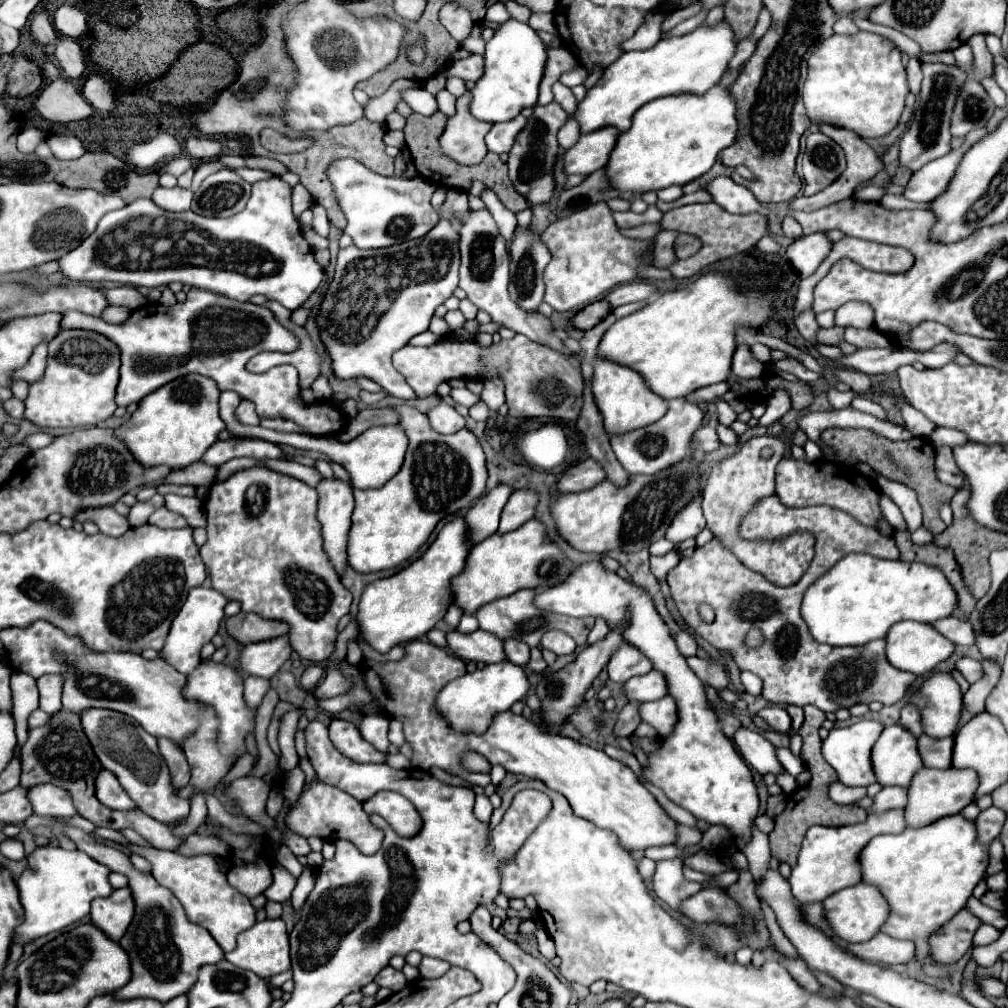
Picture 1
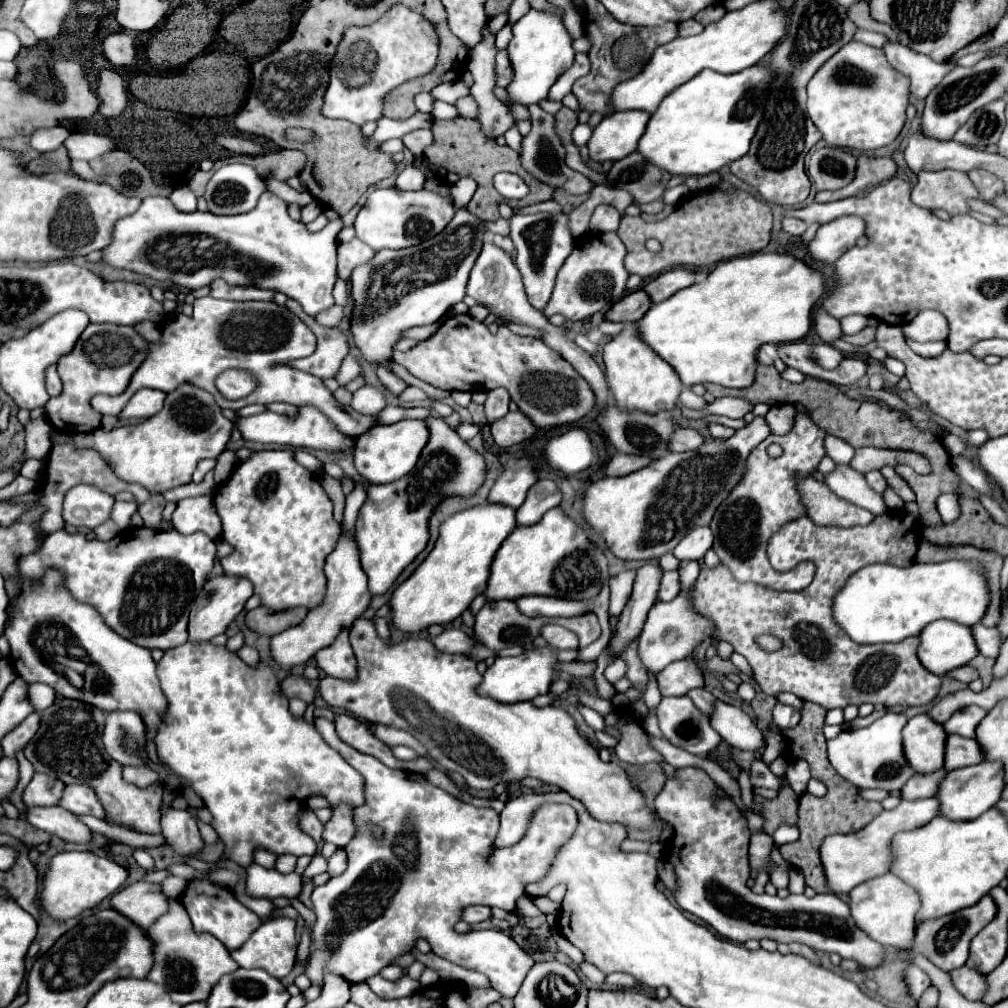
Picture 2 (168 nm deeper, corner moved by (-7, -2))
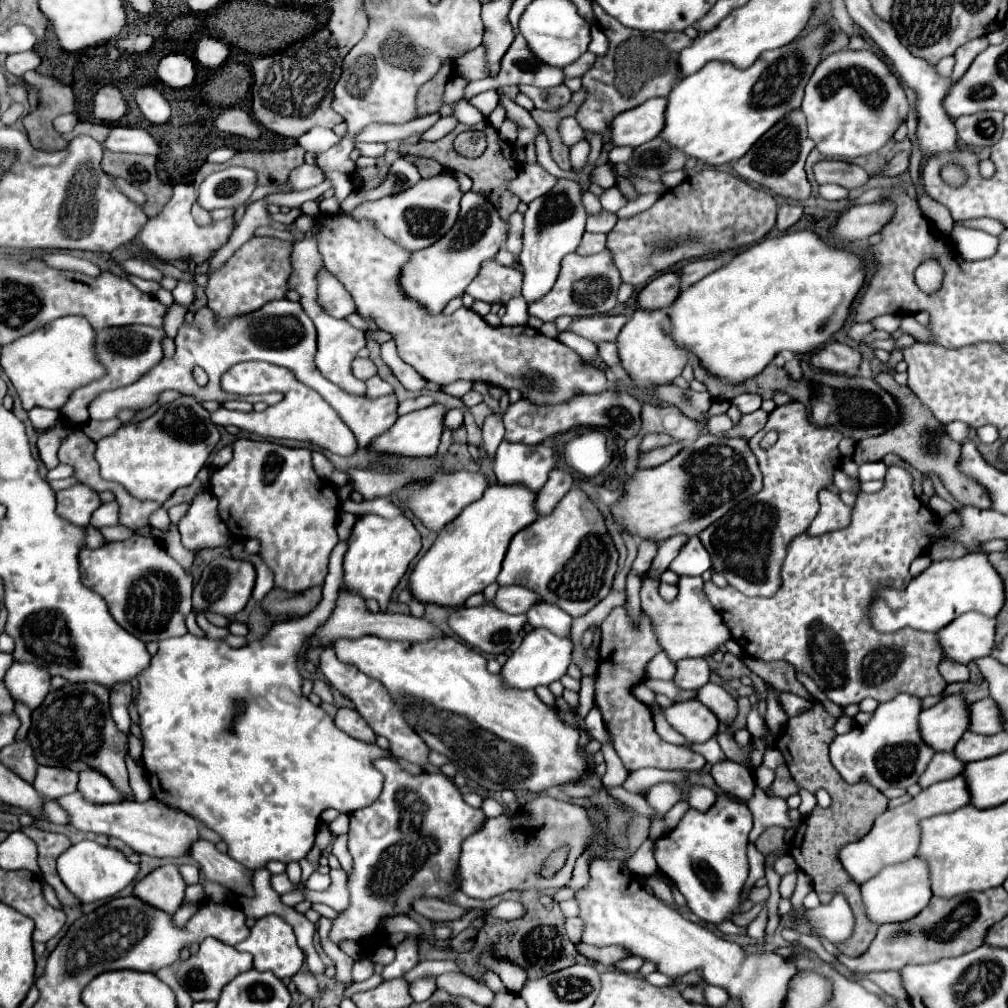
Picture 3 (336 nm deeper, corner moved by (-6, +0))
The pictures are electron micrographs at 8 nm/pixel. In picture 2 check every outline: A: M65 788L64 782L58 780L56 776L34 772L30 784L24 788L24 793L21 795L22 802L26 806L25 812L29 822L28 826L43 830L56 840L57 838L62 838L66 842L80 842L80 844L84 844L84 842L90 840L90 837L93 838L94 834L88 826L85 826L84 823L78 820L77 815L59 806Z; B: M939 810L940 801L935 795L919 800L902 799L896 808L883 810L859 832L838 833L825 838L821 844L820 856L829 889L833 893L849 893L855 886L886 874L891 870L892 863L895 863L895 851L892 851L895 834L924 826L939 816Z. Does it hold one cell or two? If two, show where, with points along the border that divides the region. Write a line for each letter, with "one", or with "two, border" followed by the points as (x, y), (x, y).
A: two, border (58, 805), (42, 805), (26, 806)
B: one

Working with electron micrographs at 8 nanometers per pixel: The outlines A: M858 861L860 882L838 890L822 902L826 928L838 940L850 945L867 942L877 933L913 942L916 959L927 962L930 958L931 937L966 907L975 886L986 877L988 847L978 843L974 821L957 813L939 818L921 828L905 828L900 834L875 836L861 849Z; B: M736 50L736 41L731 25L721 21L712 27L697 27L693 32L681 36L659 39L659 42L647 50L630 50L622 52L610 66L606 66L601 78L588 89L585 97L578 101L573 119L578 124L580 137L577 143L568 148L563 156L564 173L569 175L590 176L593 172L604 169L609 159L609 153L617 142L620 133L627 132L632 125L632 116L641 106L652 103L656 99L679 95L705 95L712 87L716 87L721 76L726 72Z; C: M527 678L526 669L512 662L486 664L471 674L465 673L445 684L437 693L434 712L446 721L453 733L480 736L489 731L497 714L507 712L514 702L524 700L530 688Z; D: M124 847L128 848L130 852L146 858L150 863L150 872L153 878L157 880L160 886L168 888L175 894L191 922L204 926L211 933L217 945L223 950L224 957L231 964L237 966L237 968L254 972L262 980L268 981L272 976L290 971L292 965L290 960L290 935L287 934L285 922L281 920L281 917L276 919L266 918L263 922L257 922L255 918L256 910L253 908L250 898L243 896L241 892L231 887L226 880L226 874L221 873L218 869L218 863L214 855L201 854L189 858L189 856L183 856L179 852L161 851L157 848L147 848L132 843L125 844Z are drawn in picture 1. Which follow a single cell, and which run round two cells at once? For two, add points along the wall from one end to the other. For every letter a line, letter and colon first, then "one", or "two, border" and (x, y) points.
A: two, border (860, 882), (863, 881), (875, 887), (888, 906), (888, 915), (879, 928), (880, 932)
B: two, border (620, 132), (612, 126), (606, 126), (580, 135)
C: one
D: two, border (255, 920), (248, 928), (236, 936), (235, 947), (224, 953)

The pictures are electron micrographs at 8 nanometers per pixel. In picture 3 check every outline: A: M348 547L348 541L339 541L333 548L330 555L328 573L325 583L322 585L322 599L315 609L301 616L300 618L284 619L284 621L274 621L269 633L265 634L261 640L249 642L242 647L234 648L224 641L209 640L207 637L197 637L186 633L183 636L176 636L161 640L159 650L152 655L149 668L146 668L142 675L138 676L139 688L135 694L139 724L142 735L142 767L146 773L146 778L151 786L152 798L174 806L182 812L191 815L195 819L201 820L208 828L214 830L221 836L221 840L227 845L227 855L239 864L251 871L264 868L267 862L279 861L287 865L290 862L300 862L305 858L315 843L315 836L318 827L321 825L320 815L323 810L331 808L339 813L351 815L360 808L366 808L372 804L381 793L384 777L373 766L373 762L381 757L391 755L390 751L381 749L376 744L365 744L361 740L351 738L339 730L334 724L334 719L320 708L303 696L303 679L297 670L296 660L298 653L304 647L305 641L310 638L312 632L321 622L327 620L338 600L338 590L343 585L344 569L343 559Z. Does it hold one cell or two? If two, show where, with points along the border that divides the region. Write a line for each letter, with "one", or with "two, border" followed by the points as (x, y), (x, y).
A: one

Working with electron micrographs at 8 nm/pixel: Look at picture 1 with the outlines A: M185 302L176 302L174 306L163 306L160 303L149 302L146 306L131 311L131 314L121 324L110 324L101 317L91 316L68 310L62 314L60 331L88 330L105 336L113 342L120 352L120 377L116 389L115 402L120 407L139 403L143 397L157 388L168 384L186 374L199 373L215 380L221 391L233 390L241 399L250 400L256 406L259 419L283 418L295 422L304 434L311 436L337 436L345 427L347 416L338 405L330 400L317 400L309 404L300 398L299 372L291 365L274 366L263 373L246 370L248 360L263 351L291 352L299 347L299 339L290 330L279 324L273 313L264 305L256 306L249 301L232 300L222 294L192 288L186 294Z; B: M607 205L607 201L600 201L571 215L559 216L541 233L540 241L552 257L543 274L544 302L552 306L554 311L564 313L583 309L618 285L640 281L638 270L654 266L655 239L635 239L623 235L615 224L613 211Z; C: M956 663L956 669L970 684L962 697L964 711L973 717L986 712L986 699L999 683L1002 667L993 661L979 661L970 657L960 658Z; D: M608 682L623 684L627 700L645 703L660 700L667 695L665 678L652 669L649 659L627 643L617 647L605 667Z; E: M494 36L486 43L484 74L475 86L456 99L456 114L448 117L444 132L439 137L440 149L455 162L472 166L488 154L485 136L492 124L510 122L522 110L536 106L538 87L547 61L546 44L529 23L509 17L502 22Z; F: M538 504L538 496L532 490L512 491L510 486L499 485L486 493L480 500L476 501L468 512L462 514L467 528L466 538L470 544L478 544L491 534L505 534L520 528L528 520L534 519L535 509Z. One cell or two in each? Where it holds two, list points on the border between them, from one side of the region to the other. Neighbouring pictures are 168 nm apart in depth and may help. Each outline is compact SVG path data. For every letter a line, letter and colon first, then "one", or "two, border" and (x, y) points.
A: one
B: one
C: two, border (982, 661), (983, 675), (970, 684)
D: two, border (651, 669), (642, 675), (634, 675), (622, 683)
E: two, border (468, 90), (468, 111), (476, 119), (491, 124)
F: two, border (512, 491), (500, 512), (497, 530)

